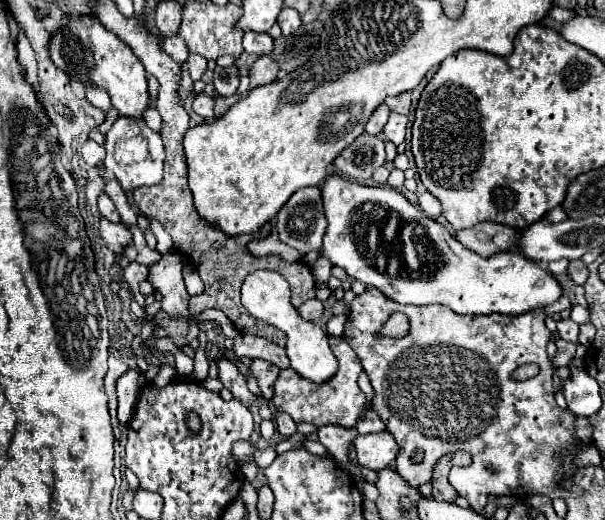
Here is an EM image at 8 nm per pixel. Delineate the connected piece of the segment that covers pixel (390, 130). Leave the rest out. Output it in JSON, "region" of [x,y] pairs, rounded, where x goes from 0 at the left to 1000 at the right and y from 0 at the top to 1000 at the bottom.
{"region":[[[646,215],[643,235],[633,246],[633,265],[650,273],[653,281],[660,281],[669,269],[669,242],[673,242],[673,223]]]}

